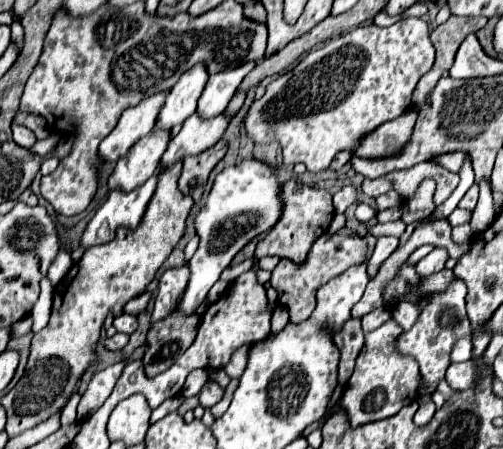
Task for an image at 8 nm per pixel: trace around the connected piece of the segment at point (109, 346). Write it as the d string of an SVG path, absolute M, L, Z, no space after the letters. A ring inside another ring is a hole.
M114 334L112 338L104 340L106 350L122 350L128 344L128 336L126 334Z

